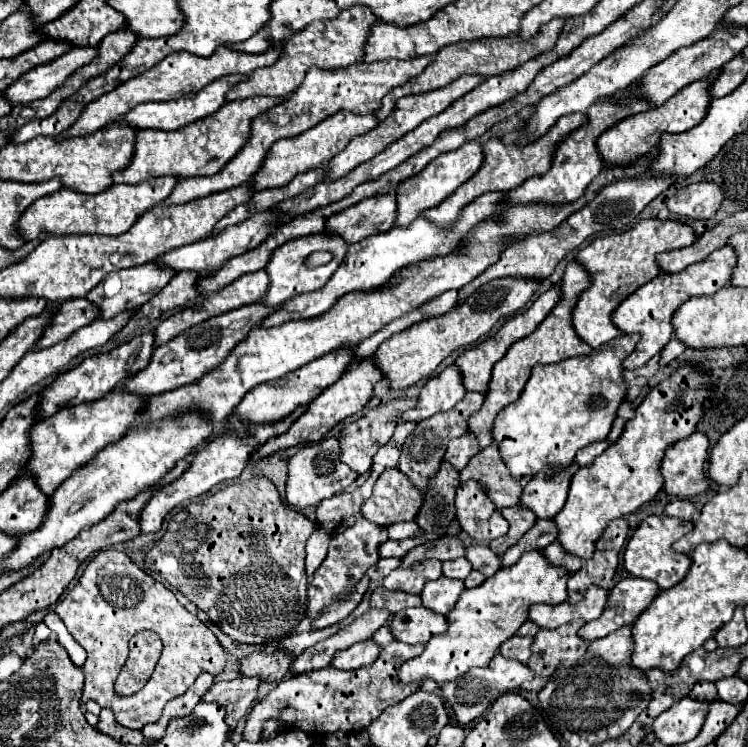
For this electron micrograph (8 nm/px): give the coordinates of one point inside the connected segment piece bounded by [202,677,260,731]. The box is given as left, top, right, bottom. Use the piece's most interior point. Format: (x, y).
(236, 696)

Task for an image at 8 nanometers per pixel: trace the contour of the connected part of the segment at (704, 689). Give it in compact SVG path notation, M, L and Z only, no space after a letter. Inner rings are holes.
M698 681L694 685L694 689L690 691L690 697L694 699L714 699L716 697L716 685L710 683L710 681Z

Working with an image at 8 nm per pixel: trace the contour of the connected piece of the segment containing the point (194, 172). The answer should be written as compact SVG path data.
M250 97L242 101L224 103L216 113L194 121L176 131L158 131L158 129L142 129L136 133L136 145L132 161L126 169L120 169L112 175L114 183L142 183L156 177L198 177L198 175L214 175L218 173L248 141L250 137L250 121L264 113L266 109L282 103L284 99L274 97Z

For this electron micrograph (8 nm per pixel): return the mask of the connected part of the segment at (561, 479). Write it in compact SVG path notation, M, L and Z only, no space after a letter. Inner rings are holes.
M574 463L570 469L556 473L552 479L546 479L542 473L538 473L526 483L518 505L530 509L538 519L552 519L566 503L570 479L576 471L578 465Z

